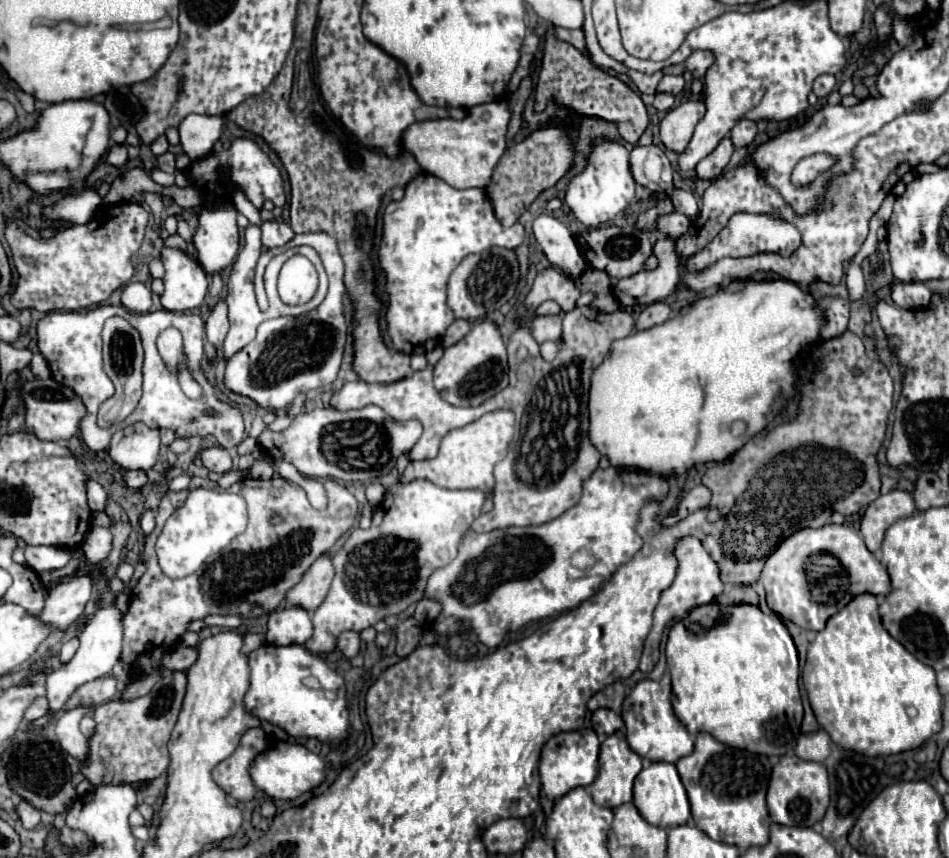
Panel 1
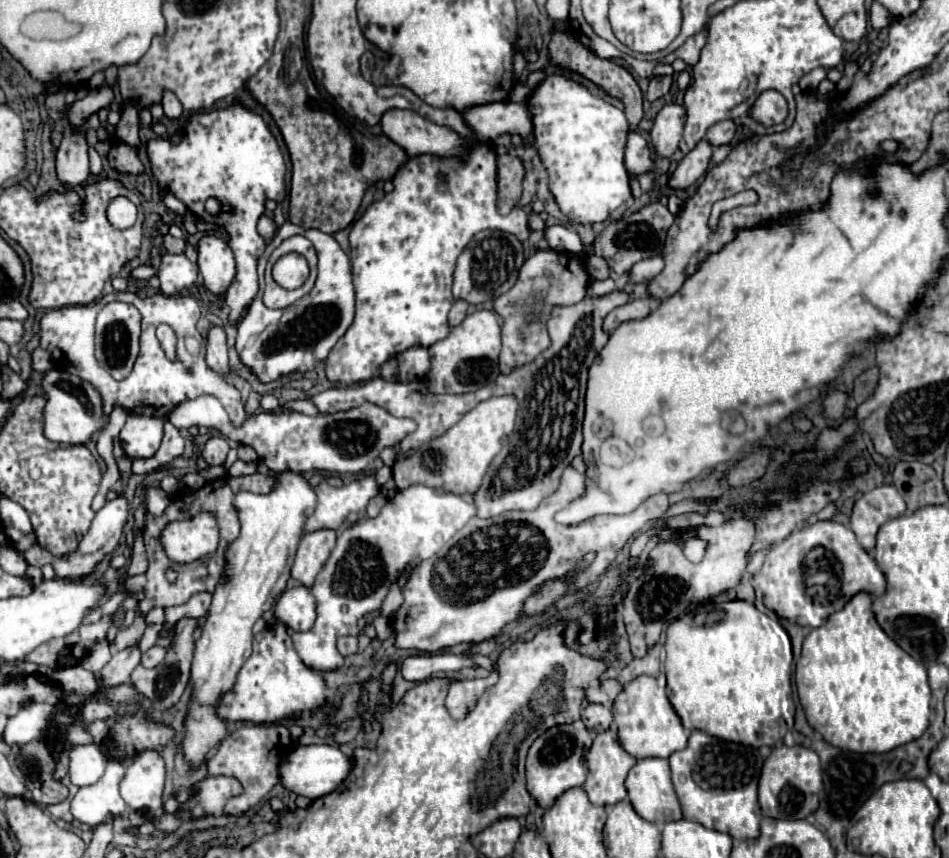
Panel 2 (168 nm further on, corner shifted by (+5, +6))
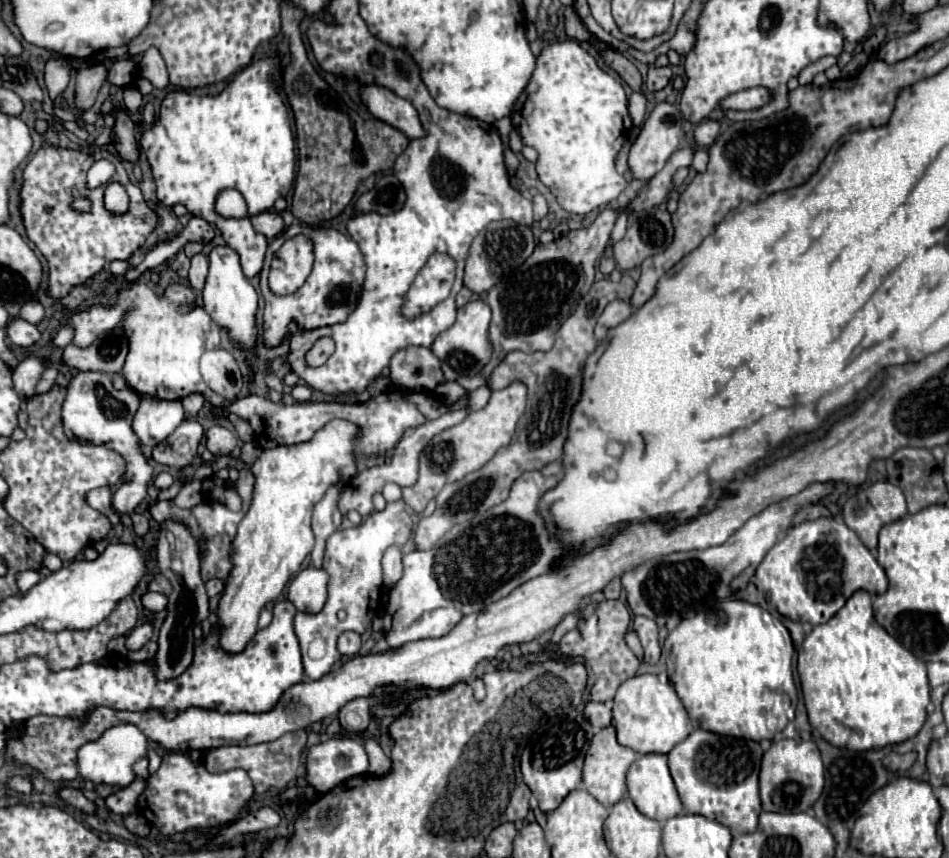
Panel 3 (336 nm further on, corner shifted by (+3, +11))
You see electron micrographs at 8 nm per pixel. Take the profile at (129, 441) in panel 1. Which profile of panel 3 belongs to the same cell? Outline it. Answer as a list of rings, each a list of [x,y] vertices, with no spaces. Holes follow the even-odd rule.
[[[140,395],[140,409],[134,417],[134,431],[142,445],[162,443],[186,419],[182,401],[158,401],[156,397]]]

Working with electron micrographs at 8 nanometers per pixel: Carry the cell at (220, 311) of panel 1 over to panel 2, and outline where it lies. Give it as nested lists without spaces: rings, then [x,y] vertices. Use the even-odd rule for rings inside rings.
[[[212,326],[206,338],[206,362],[218,374],[230,372],[228,368],[228,348],[226,348],[226,334],[222,326]]]

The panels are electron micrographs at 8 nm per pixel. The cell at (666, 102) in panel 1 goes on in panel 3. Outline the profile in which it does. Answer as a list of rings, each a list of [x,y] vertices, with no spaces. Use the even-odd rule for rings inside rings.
[[[654,67],[648,71],[648,79],[646,79],[646,89],[650,93],[664,89],[672,79],[672,69],[670,67]]]

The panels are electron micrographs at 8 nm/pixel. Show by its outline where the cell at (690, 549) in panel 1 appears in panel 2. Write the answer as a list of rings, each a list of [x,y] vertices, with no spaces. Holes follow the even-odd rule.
[[[734,516],[722,526],[700,526],[700,538],[708,542],[702,562],[694,564],[684,558],[684,550],[680,550],[676,542],[660,542],[648,556],[654,566],[650,582],[632,594],[628,590],[622,602],[622,616],[634,658],[644,658],[658,642],[664,626],[668,626],[674,618],[690,612],[698,604],[734,588],[740,582],[742,572],[750,560],[748,550],[754,542],[754,522]]]

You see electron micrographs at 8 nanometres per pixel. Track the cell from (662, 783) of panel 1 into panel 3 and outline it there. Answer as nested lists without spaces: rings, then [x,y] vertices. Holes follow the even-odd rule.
[[[656,753],[642,755],[638,761],[634,761],[634,765],[630,765],[626,775],[626,785],[628,785],[630,799],[634,801],[634,805],[638,805],[640,813],[646,813],[646,817],[654,817],[656,821],[666,821],[682,813],[682,803],[676,793],[672,775],[668,771],[666,755],[656,755]]]

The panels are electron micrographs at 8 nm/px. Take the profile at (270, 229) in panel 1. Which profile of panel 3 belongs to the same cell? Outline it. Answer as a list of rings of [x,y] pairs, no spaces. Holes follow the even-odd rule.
[[[266,211],[266,213],[252,217],[252,225],[258,233],[266,235],[268,239],[274,239],[284,231],[284,221],[282,221],[280,213],[274,213],[274,211]]]

